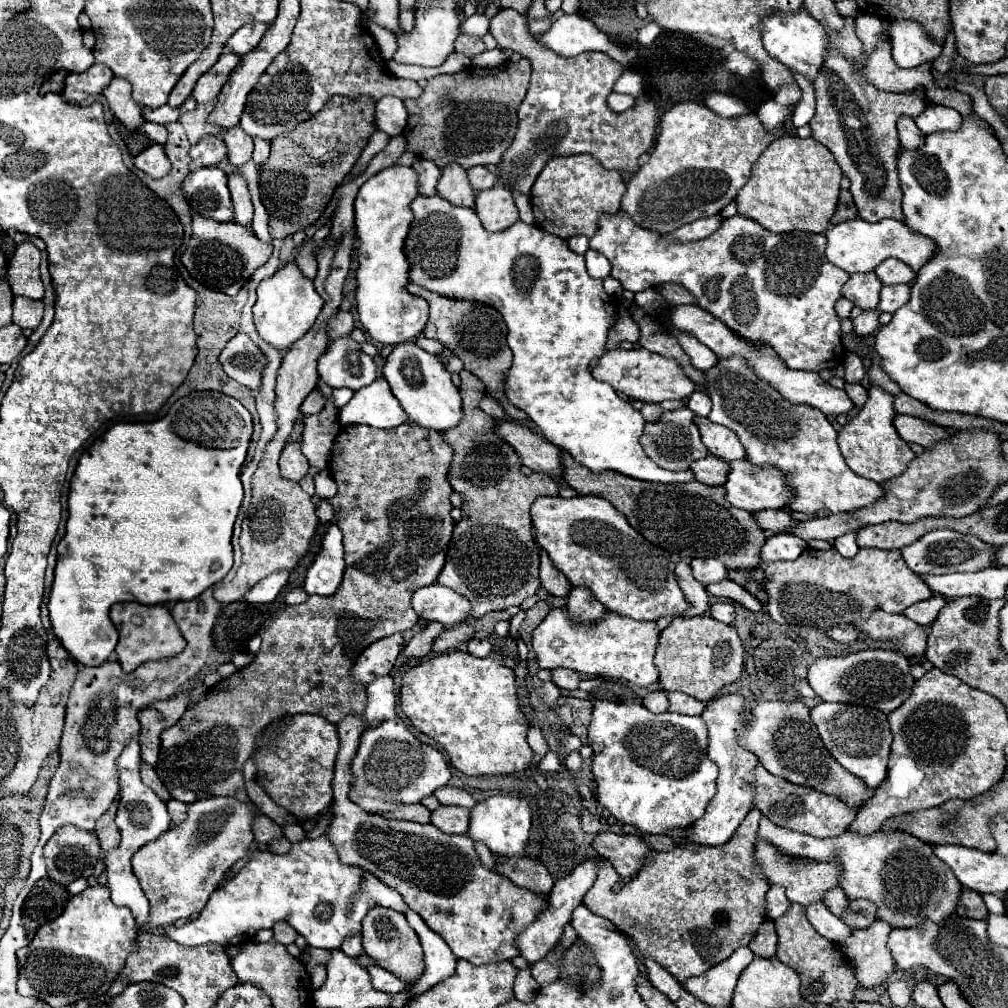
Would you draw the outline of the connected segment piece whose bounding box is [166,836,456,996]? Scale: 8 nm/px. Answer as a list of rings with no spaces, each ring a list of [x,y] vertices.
[[[326,836],[296,842],[286,854],[272,854],[268,850],[252,852],[236,878],[212,892],[208,904],[196,920],[190,920],[182,926],[172,924],[166,928],[166,934],[186,946],[208,942],[222,946],[242,946],[244,942],[252,940],[260,928],[272,928],[274,922],[286,920],[298,934],[306,938],[312,948],[338,950],[346,938],[362,932],[364,916],[376,906],[402,912],[420,936],[426,972],[420,982],[412,986],[410,992],[414,992],[414,996],[420,996],[440,980],[452,976],[456,968],[456,956],[448,944],[436,932],[432,932],[424,920],[414,914],[414,910],[408,908],[400,892],[388,888],[380,878],[366,872],[364,868],[340,862],[336,848],[332,848]]]

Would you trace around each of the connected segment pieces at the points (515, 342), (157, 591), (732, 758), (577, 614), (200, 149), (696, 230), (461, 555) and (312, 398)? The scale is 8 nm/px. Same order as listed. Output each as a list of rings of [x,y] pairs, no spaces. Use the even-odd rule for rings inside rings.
[[[416,196],[410,208],[414,220],[404,242],[404,254],[410,262],[410,282],[438,296],[488,304],[502,314],[508,326],[508,344],[514,352],[514,364],[506,376],[506,396],[530,416],[550,444],[566,450],[594,474],[612,470],[636,480],[664,484],[690,482],[694,478],[690,470],[670,472],[656,466],[638,442],[644,430],[642,414],[630,402],[622,400],[616,390],[594,380],[590,374],[592,358],[606,354],[606,334],[617,304],[602,288],[602,280],[590,278],[584,256],[572,252],[566,240],[522,220],[504,232],[486,232],[472,208],[452,206],[440,196]]]
[[[192,392],[180,400],[176,400],[170,406],[170,412],[156,420],[156,422],[140,422],[140,424],[114,424],[98,442],[92,444],[90,450],[86,450],[76,466],[76,472],[70,482],[70,494],[68,494],[68,522],[66,522],[66,536],[58,544],[58,560],[54,570],[54,582],[48,598],[48,612],[50,612],[50,624],[54,636],[60,640],[60,644],[66,648],[66,652],[84,666],[100,666],[108,660],[112,654],[118,632],[114,630],[114,624],[108,618],[110,606],[116,602],[140,602],[146,606],[152,604],[168,604],[168,602],[180,602],[180,600],[192,600],[198,594],[202,594],[212,584],[220,582],[228,570],[232,568],[232,526],[238,514],[238,508],[242,504],[242,482],[240,482],[240,466],[244,464],[246,450],[252,436],[252,416],[250,412],[234,398],[222,394],[222,392]]]
[[[738,694],[718,696],[712,702],[708,702],[702,712],[702,720],[706,722],[708,738],[710,738],[708,758],[718,766],[720,774],[716,780],[718,792],[710,800],[706,814],[688,828],[688,840],[694,844],[702,844],[702,846],[726,844],[732,838],[732,834],[736,832],[736,828],[740,826],[740,822],[744,820],[744,816],[752,808],[754,796],[752,796],[750,784],[752,784],[752,772],[754,772],[754,766],[758,764],[758,760],[756,760],[756,756],[752,756],[752,752],[748,752],[736,744],[736,736],[744,730],[744,724],[746,724],[744,712],[746,712],[746,702]]]
[[[572,588],[568,594],[566,610],[570,618],[580,624],[590,624],[606,616],[606,608],[590,592],[584,592],[584,588]]]
[[[204,136],[190,148],[190,156],[200,160],[204,166],[216,166],[226,156],[226,144],[218,136]]]
[[[720,214],[710,216],[710,218],[700,218],[700,220],[694,220],[692,224],[684,224],[684,228],[678,228],[676,232],[666,234],[664,238],[672,240],[672,242],[690,242],[690,240],[708,238],[710,234],[714,234],[720,228],[722,220],[724,218]]]
[[[460,372],[460,394],[464,402],[464,420],[452,428],[452,432],[444,432],[446,442],[454,450],[454,460],[450,468],[450,484],[462,496],[462,520],[454,526],[454,536],[450,540],[450,550],[446,558],[446,566],[438,576],[438,584],[450,586],[458,594],[466,596],[472,602],[472,618],[480,618],[488,612],[506,610],[510,606],[520,606],[526,598],[534,596],[540,586],[538,580],[538,548],[532,536],[532,520],[530,506],[540,496],[558,496],[558,484],[550,480],[546,474],[522,474],[522,460],[514,452],[514,448],[504,442],[496,430],[496,418],[480,410],[480,400],[484,398],[484,384],[470,372]]]
[[[316,388],[316,390],[312,390],[312,394],[310,396],[306,396],[306,400],[304,400],[304,404],[300,406],[300,412],[304,414],[304,416],[310,416],[310,414],[318,414],[322,408],[324,408],[324,398],[322,398],[322,394],[320,394],[320,390]]]

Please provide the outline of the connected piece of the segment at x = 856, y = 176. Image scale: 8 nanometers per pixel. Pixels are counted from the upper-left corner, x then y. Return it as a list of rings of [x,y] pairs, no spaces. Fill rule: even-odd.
[[[830,52],[814,88],[816,116],[810,120],[812,138],[834,154],[842,172],[850,178],[850,192],[854,196],[858,216],[866,222],[880,222],[884,218],[904,222],[902,190],[896,172],[896,156],[900,150],[896,120],[900,116],[916,118],[924,110],[924,88],[916,88],[906,94],[880,92],[868,84],[838,52]]]

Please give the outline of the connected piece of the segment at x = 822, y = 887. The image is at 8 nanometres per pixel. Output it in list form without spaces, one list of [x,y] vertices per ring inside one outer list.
[[[759,838],[756,841],[756,858],[762,868],[762,874],[770,880],[770,884],[780,884],[786,888],[786,896],[790,902],[798,902],[802,906],[808,906],[812,902],[820,902],[826,890],[838,886],[840,866],[834,862],[814,862],[814,860],[792,862],[792,860],[780,856],[772,844]]]

